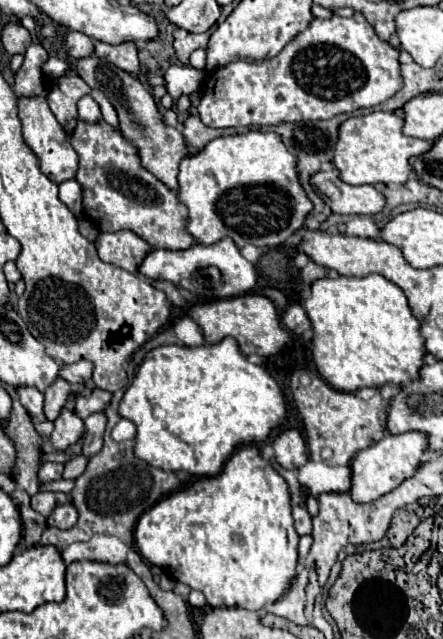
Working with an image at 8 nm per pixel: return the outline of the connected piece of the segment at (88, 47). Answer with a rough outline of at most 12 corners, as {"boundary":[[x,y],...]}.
{"boundary":[[68,32],[64,50],[72,58],[94,54],[94,40],[82,32]]}

